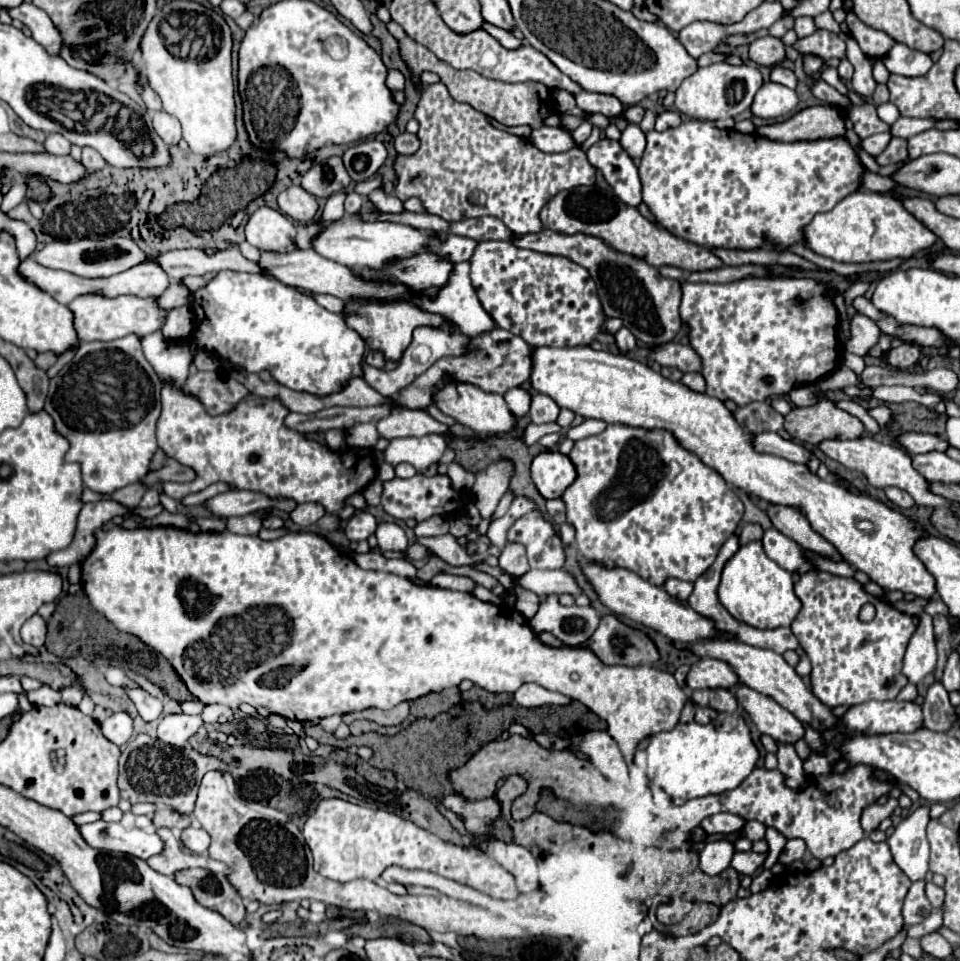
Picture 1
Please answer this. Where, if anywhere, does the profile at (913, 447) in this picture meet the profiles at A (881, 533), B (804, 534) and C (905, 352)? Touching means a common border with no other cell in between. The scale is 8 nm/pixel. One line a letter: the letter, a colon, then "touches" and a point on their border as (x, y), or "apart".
A: apart
B: apart
C: apart

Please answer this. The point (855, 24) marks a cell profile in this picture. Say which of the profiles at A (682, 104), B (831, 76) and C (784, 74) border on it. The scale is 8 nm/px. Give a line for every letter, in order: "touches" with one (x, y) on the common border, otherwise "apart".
A: apart
B: apart
C: apart

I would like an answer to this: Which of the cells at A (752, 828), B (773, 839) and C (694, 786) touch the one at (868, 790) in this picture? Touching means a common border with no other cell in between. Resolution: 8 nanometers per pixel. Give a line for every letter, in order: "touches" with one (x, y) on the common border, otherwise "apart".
A: touches (758, 821)
B: touches (778, 831)
C: touches (727, 790)

